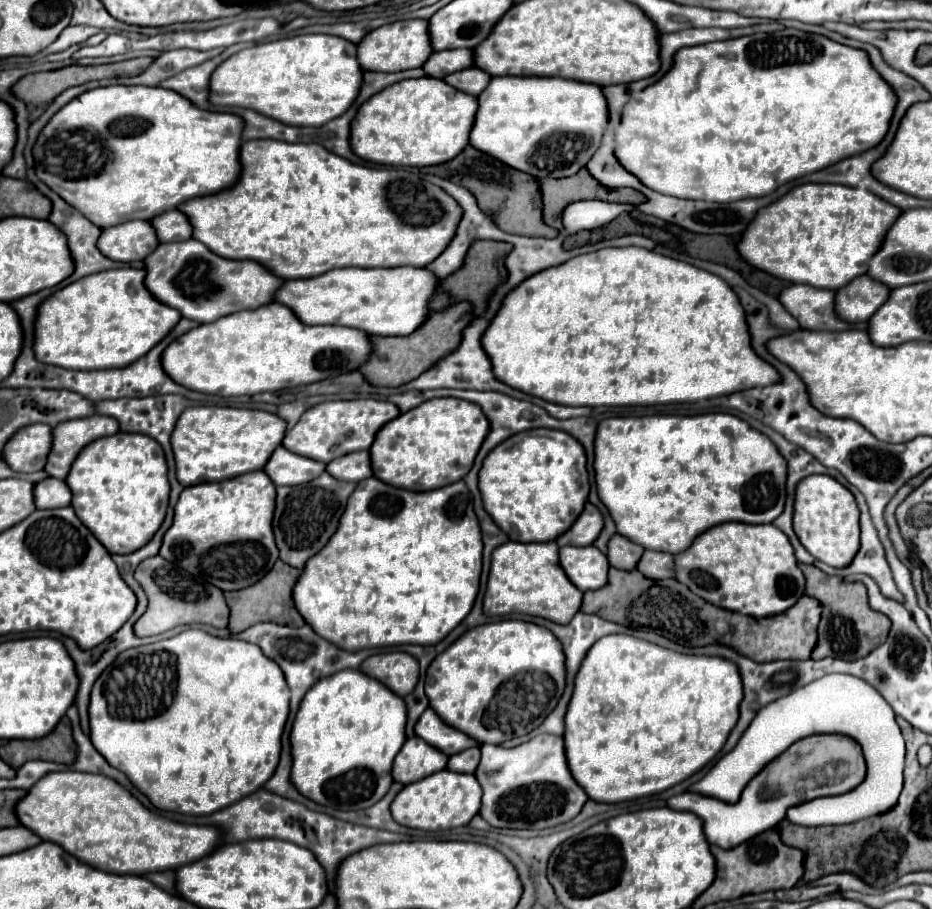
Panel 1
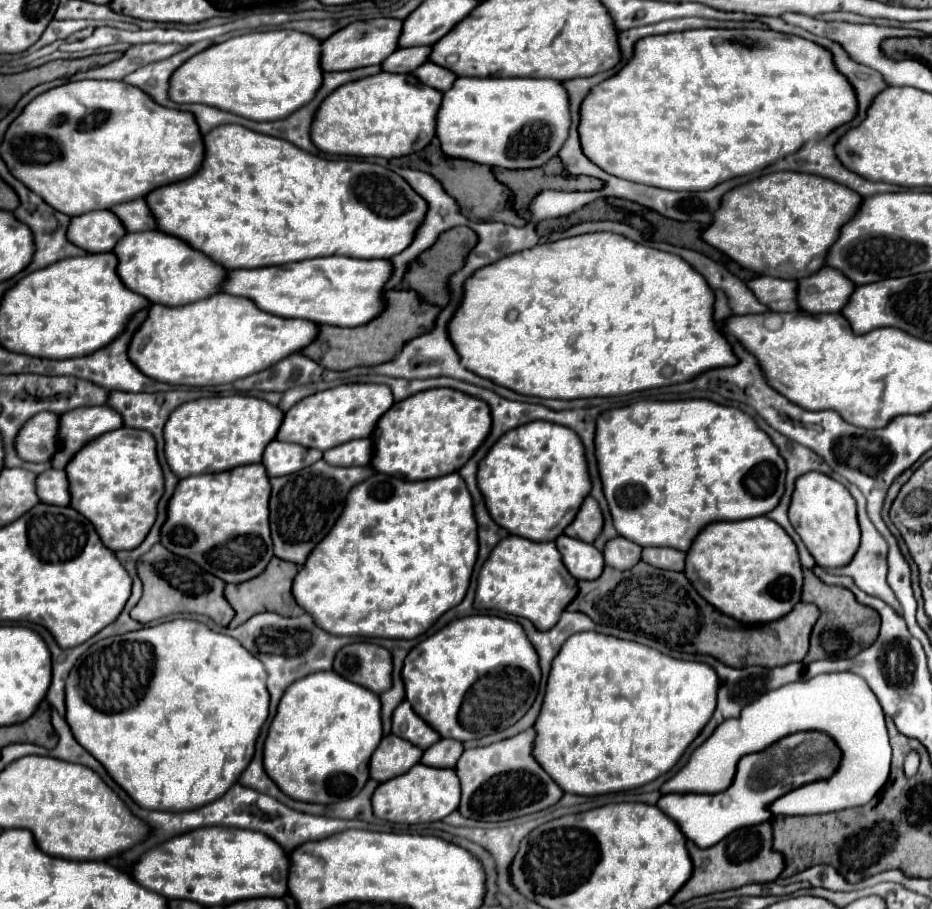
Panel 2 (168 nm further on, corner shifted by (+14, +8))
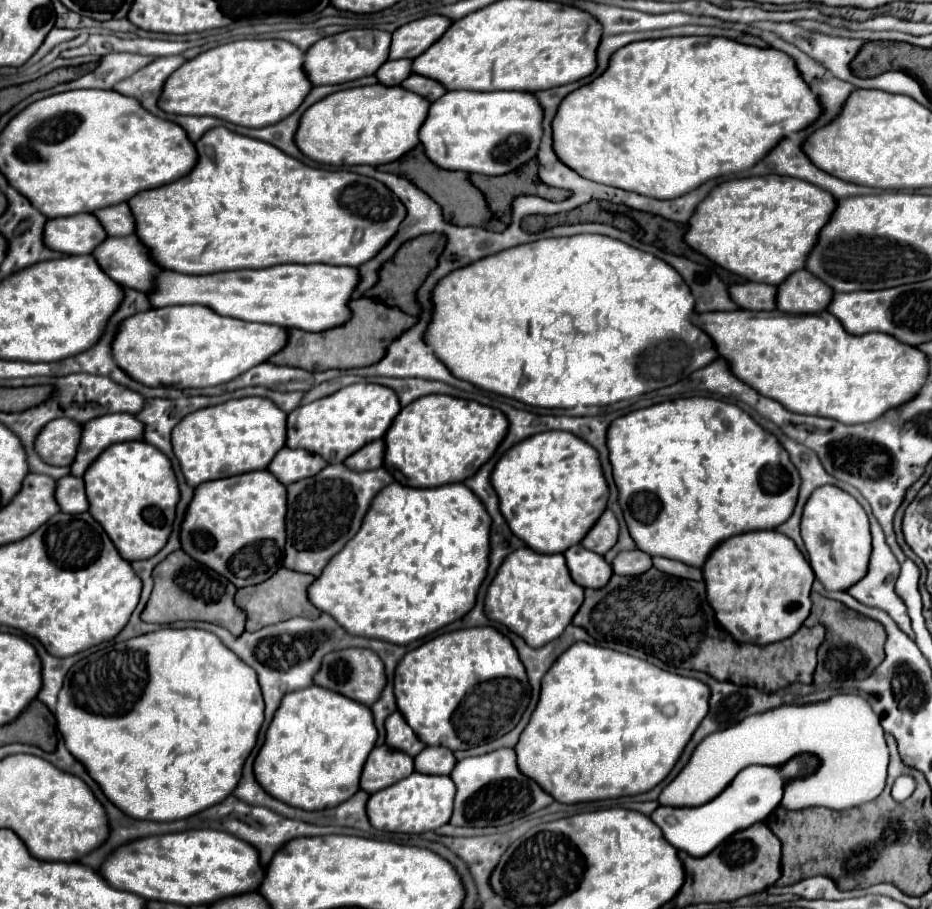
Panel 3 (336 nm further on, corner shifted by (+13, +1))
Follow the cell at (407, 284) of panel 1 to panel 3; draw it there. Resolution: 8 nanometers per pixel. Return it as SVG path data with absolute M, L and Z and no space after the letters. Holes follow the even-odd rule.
M275 265L269 269L237 269L215 275L179 275L165 271L161 289L153 293L151 305L199 303L215 309L219 315L229 315L243 321L271 323L279 327L297 327L303 331L327 331L345 325L351 319L351 293L359 285L359 269L335 265Z

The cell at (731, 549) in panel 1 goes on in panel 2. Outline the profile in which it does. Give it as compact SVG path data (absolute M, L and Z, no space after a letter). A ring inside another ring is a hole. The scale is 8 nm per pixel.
M766 516L708 524L686 554L684 574L722 614L742 624L768 624L800 602L802 564L792 538Z

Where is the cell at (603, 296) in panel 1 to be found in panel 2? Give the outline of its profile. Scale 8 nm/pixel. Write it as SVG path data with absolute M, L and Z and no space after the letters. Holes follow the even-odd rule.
M594 232L594 234L572 236L556 242L546 242L528 250L520 250L512 256L504 256L500 262L492 262L492 266L484 266L484 270L476 270L468 278L468 282L464 282L464 296L456 308L456 314L452 316L452 322L448 322L448 334L452 334L452 344L456 346L456 350L460 350L460 362L464 362L468 370L500 386L506 386L518 394L538 396L538 398L560 398L560 400L626 396L640 390L688 382L700 372L706 372L710 368L736 364L736 356L732 354L730 344L714 324L712 304L714 304L714 292L706 284L704 276L698 274L680 256L662 252L656 248L648 248L644 244L638 244L614 232Z

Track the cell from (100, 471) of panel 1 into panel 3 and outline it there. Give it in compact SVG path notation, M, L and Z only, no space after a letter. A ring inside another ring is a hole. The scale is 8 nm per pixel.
M147 441L115 443L89 465L83 481L89 513L111 537L123 559L149 559L165 545L175 519L179 489L171 461L157 447Z

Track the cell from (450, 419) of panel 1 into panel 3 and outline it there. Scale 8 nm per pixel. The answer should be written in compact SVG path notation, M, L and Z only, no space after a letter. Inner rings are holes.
M425 395L403 407L385 433L385 469L407 487L437 487L461 483L495 453L505 437L505 417L499 409L451 395Z

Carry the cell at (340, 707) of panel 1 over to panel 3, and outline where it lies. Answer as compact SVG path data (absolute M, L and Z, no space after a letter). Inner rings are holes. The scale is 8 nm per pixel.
M319 685L287 693L265 733L265 743L255 759L255 779L271 797L291 807L299 807L305 811L335 807L351 799L359 791L359 777L367 755L375 747L377 737L379 735L373 723L373 713L367 705L361 705L341 693L321 689Z

